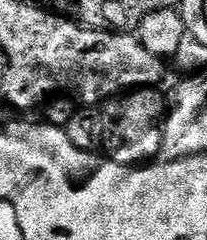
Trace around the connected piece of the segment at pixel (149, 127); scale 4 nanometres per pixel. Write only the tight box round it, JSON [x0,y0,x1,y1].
[100,87,168,167]

